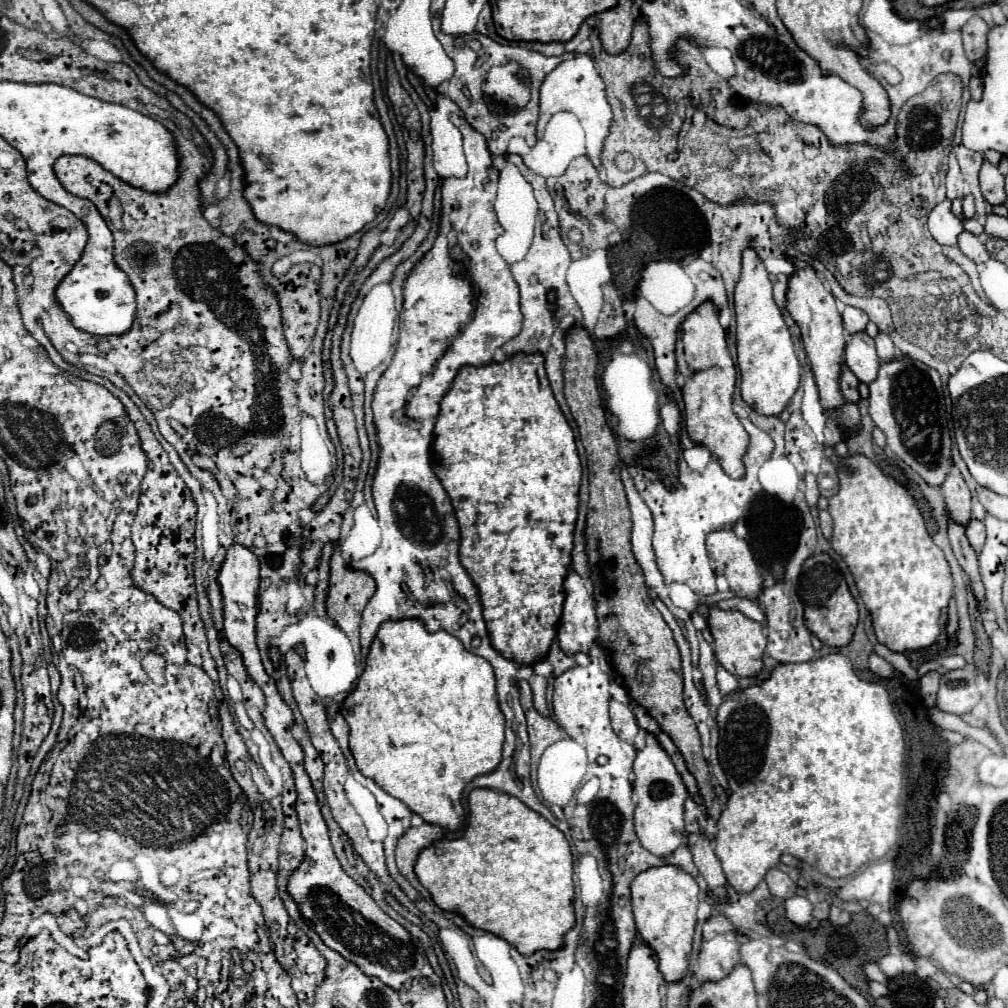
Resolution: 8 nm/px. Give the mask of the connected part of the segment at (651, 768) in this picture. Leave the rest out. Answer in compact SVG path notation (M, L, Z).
M646 732L646 746L636 754L634 760L634 794L638 798L634 810L634 826L638 840L646 850L656 856L668 856L678 846L686 844L682 812L688 792L670 756L652 732Z

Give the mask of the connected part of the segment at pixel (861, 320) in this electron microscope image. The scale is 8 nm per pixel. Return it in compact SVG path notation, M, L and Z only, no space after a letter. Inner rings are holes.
M844 306L844 310L842 310L842 322L844 322L844 328L846 328L848 334L856 334L856 332L860 332L860 330L866 328L868 316L860 308Z

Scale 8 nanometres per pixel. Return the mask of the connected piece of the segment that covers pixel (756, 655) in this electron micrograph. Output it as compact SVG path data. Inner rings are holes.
M710 608L706 624L714 638L714 656L718 664L722 664L730 674L734 674L736 678L746 678L746 676L756 676L762 670L762 654L766 648L766 638L758 622L748 620L744 614L736 610Z

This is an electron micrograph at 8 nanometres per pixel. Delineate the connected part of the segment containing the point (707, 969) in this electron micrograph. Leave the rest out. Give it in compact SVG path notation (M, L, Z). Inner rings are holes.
M716 934L710 940L704 940L698 954L698 968L694 972L694 978L698 982L706 980L720 980L724 974L730 974L730 970L740 964L740 944L738 940Z

